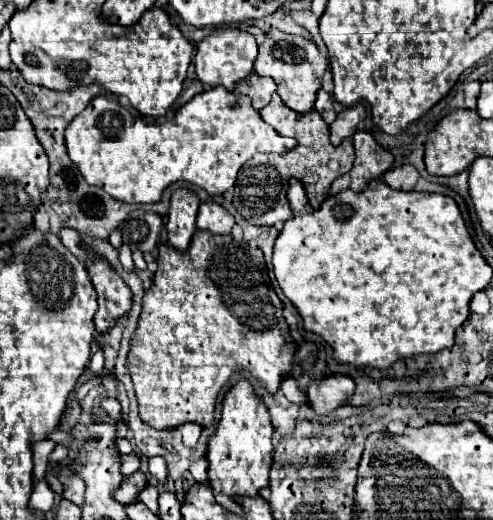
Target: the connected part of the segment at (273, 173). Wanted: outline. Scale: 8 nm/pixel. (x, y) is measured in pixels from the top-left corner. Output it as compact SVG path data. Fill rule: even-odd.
M278 94L272 96L272 102L260 110L264 122L268 122L276 132L288 132L286 136L292 136L298 140L298 146L292 148L286 154L254 154L250 162L246 162L236 178L234 184L234 208L242 214L244 220L252 224L266 224L274 226L278 222L286 222L290 218L290 206L288 206L288 186L290 178L298 178L306 190L306 194L312 194L312 208L320 208L324 198L328 196L330 184L340 176L346 174L352 168L354 162L354 146L350 140L344 140L340 146L332 146L328 140L328 124L322 120L322 116L312 110L306 114L298 114L290 110ZM330 160L340 160L340 170L332 172L328 168Z

